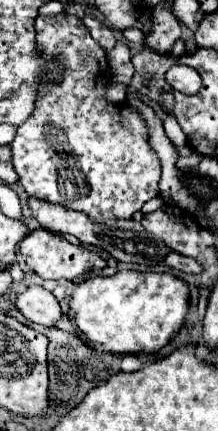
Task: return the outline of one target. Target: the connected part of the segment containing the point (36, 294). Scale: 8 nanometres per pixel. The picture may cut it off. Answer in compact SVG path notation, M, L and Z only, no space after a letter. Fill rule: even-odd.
M32 285L16 297L16 307L24 313L26 319L44 327L56 327L62 319L62 309L58 299L44 287Z

